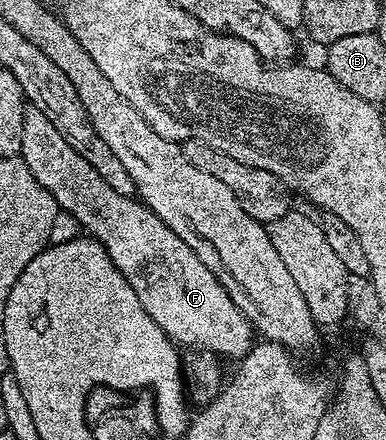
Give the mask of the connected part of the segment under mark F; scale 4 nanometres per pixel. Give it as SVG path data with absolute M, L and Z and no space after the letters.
M33 106L27 107L25 112L20 157L28 164L32 176L36 176L38 183L56 200L59 211L66 213L67 210L86 229L83 231L106 249L112 264L116 264L124 280L128 280L128 284L132 286L132 292L136 292L144 312L154 315L170 334L182 339L184 344L194 342L219 350L223 360L241 360L248 353L256 341L254 327L241 314L240 309L236 308L232 297L218 283L216 276L200 262L192 248L188 248L168 224L137 197L116 192L95 168L56 132L55 125L45 114Z

